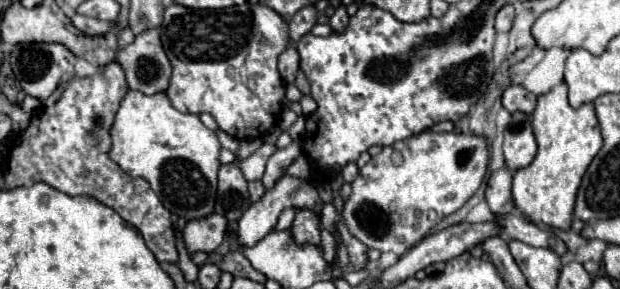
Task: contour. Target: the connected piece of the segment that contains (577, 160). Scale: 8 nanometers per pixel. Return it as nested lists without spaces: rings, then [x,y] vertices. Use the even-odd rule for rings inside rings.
[[[561,82],[557,88],[539,96],[533,112],[533,134],[539,146],[537,156],[527,168],[521,168],[513,174],[515,208],[537,226],[545,224],[549,228],[569,230],[581,178],[603,146],[595,110],[591,104],[571,108],[567,102],[567,86]]]

